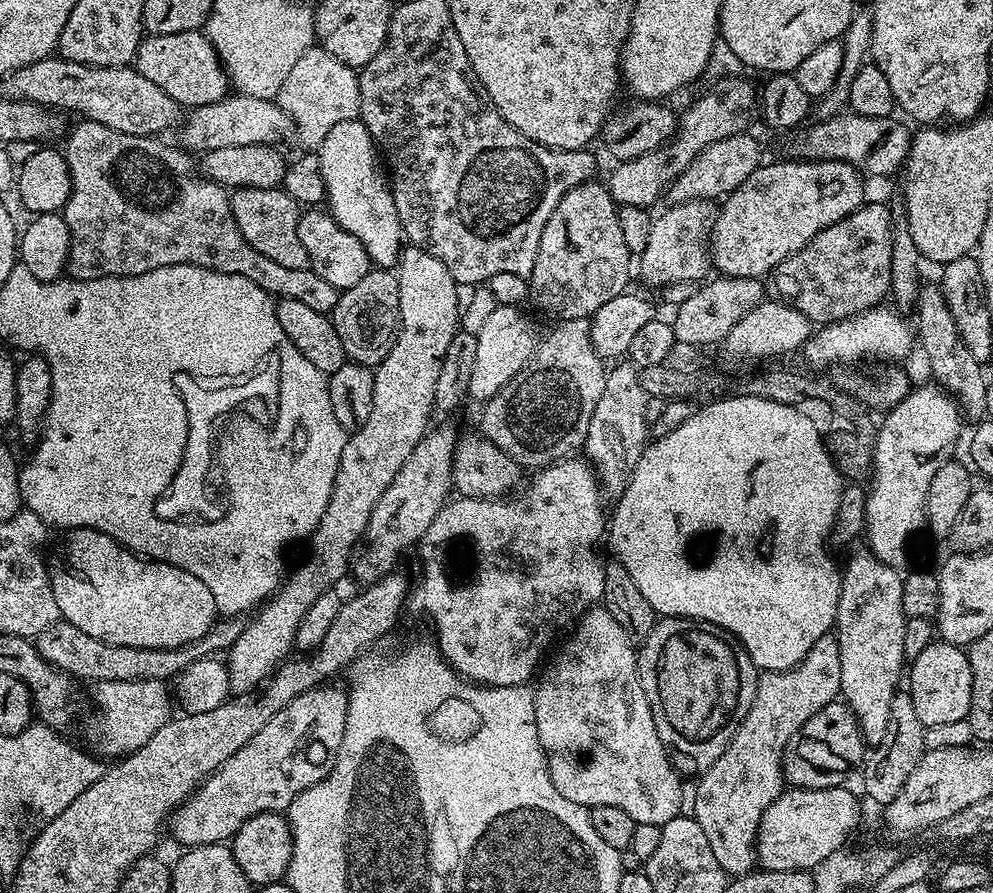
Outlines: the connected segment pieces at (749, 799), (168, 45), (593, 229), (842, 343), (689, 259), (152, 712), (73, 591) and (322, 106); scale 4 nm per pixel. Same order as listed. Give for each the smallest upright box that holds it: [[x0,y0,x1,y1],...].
[[690,634,842,877],[134,30,230,110],[527,182,634,321],[802,306,914,368],[638,200,717,288],[87,680,174,757],[50,528,218,648],[278,46,360,149]]

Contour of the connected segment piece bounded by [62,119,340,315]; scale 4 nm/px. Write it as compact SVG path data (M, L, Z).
M81 119L76 123L80 124L73 126L72 133L70 133L70 128L70 131L67 133L67 136L69 135L68 145L63 145L62 148L66 162L68 163L68 169L72 175L72 196L66 201L62 209L63 218L70 230L70 238L72 239L72 249L68 255L68 267L66 269L67 275L71 279L93 280L94 278L102 278L103 276L137 276L138 274L146 274L150 270L158 270L162 266L197 264L210 270L218 270L226 274L238 274L242 278L250 278L250 282L262 286L262 290L266 290L269 296L273 298L303 302L305 306L311 306L319 313L331 315L340 297L340 290L331 286L330 282L326 282L313 268L307 267L302 270L290 270L286 266L278 266L278 262L273 262L271 258L266 258L266 254L260 254L258 250L254 250L254 246L250 246L250 242L242 236L242 230L238 228L238 222L234 220L232 201L229 193L226 191L225 185L215 184L213 180L209 180L203 174L195 176L195 172L198 172L198 164L197 161L196 164L192 161L195 160L193 153L185 150L183 147L177 146L175 143L173 143L174 145L163 144L163 139L160 138L122 134L118 130L110 130L93 120Z

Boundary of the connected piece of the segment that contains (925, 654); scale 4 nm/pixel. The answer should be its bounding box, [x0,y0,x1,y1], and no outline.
[906,642,972,728]

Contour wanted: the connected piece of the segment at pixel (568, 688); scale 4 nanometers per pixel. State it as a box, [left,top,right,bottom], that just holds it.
[534,606,682,825]

